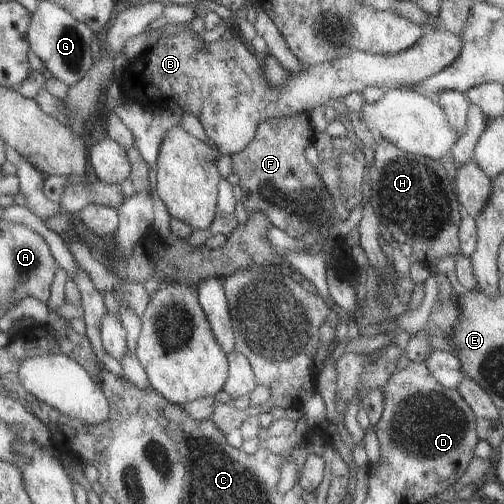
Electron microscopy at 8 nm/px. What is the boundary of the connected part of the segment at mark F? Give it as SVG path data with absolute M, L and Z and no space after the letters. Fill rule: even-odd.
M303 112L269 118L257 125L253 138L243 150L229 156L232 172L239 177L240 201L246 214L259 212L273 226L296 239L307 232L316 235L319 226L333 214L329 192L303 156L305 148L312 145L314 133L308 115Z

